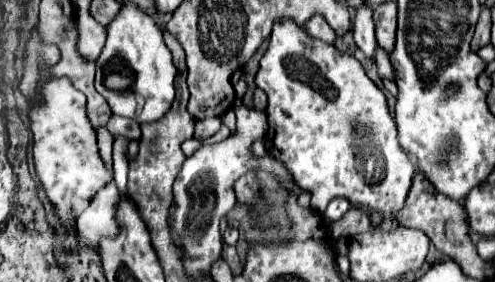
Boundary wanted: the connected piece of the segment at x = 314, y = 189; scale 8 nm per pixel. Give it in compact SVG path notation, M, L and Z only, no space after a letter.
M282 19L282 21L276 21L274 31L270 35L268 51L264 53L264 57L260 61L260 69L256 73L256 85L268 95L268 107L266 107L268 133L264 137L266 153L272 155L274 159L278 159L288 169L288 173L292 175L292 179L294 179L296 185L300 185L300 187L304 187L304 189L308 189L312 193L312 201L310 201L310 207L312 209L316 209L318 213L322 213L326 209L328 201L332 201L334 197L346 197L354 207L364 207L368 211L380 211L380 213L384 213L384 219L390 219L390 217L394 217L404 207L404 201L406 201L406 195L410 191L412 177L414 177L414 165L410 163L410 159L406 157L406 153L398 145L398 139L396 139L396 123L394 123L394 119L388 113L388 103L386 103L384 93L374 85L374 81L368 79L364 67L352 55L340 53L334 45L328 45L324 41L318 41L318 39L308 37L306 31L302 27L298 27L294 21Z

